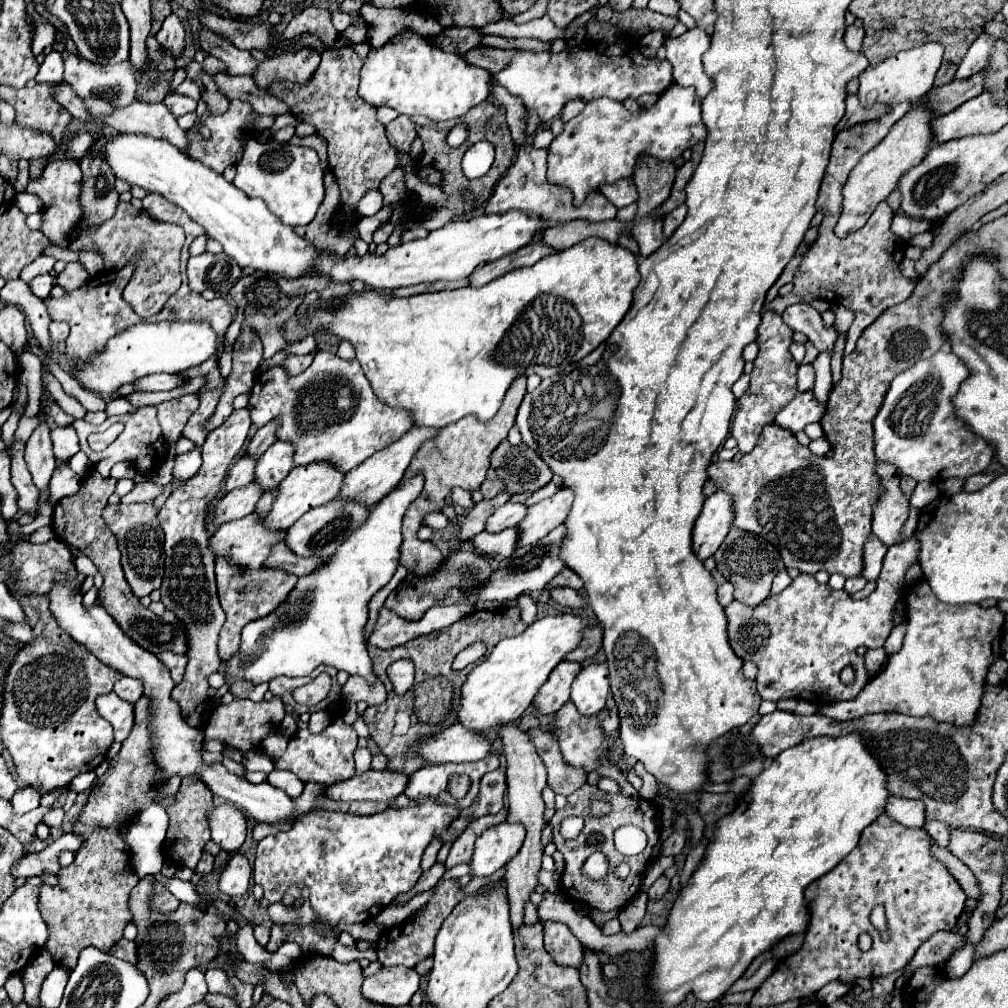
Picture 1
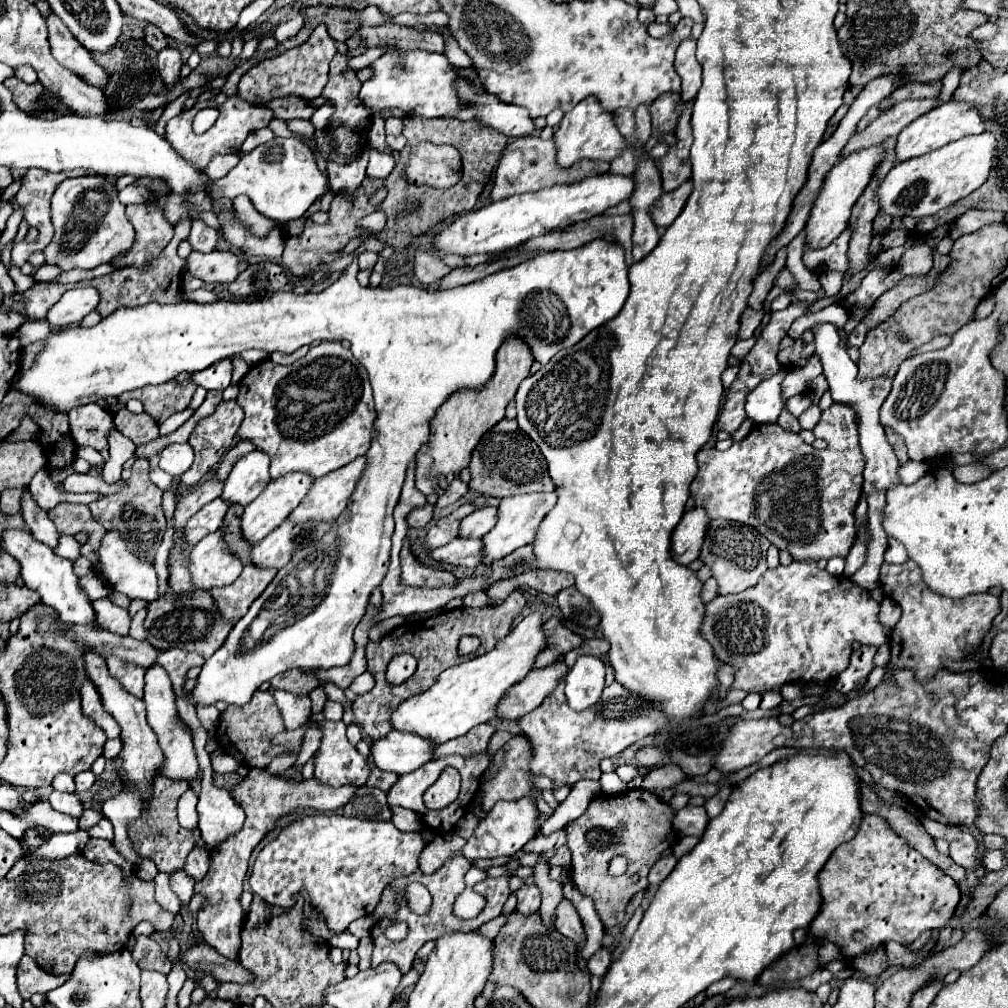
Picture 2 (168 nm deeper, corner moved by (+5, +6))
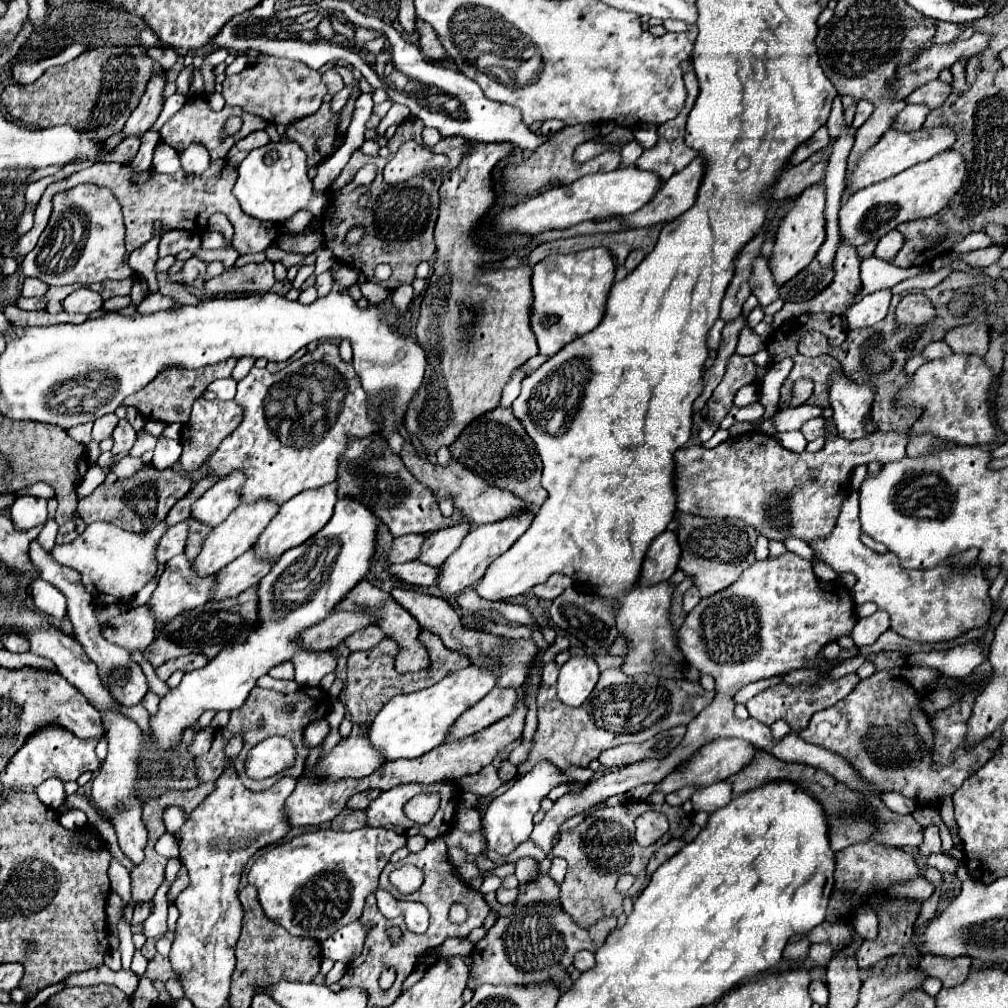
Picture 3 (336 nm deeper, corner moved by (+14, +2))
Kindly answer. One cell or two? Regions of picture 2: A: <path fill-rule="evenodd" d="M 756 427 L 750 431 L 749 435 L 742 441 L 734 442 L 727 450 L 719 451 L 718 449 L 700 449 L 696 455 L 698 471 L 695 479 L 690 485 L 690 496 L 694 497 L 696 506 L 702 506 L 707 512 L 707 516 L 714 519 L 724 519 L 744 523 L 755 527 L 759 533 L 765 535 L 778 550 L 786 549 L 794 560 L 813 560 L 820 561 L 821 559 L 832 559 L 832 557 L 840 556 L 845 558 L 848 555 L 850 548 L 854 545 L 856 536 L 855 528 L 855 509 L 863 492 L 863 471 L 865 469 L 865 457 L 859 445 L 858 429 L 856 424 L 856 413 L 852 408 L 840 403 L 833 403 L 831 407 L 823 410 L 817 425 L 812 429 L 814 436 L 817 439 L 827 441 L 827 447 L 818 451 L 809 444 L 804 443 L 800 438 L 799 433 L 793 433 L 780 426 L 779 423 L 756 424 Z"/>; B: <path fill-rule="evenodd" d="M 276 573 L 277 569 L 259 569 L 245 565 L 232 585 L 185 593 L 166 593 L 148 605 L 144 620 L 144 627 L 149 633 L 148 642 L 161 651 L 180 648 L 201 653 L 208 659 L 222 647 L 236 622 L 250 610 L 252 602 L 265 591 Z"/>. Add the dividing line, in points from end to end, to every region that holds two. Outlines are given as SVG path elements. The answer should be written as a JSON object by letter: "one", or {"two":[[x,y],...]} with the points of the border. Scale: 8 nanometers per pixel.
{"A":"one","B":{"two":[[209,590],[216,608],[225,618],[235,622]]}}

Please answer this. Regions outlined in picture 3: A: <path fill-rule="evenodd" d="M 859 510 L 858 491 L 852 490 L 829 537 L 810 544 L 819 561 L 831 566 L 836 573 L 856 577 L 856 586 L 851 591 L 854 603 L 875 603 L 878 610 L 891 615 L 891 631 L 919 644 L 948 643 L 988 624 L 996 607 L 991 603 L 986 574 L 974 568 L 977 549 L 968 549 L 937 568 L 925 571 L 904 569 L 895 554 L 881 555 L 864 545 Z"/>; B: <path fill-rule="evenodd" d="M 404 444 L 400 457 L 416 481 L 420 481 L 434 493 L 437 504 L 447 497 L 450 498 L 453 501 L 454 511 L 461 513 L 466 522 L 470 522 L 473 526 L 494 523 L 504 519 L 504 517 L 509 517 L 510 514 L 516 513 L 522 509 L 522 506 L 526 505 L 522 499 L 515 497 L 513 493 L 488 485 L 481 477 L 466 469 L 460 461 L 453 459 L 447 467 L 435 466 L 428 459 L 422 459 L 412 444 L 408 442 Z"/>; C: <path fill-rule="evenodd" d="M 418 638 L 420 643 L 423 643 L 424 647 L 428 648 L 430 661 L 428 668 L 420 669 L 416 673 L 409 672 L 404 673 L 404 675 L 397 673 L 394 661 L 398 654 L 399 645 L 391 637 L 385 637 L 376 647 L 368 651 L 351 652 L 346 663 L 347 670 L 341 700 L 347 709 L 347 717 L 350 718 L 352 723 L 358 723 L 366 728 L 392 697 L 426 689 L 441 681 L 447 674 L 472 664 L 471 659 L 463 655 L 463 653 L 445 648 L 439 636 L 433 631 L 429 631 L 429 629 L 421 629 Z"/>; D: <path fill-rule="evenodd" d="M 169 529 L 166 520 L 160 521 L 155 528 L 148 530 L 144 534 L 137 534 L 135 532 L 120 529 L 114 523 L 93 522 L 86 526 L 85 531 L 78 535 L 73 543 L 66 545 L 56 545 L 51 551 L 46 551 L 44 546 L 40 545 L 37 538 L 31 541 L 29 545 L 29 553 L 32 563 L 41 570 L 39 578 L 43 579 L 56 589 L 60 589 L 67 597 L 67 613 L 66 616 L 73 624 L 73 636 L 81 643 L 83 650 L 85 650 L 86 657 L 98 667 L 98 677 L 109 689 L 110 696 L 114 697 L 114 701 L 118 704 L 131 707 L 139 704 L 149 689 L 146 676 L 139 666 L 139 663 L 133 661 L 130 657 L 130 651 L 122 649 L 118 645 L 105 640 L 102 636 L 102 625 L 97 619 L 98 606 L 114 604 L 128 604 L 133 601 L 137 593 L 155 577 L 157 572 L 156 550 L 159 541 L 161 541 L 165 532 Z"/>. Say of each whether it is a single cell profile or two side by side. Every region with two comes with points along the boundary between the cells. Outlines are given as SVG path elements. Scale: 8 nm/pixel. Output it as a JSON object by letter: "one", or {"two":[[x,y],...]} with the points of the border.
{"A":"one","B":"one","C":"one","D":{"two":[[50,552],[50,555],[58,563],[74,568],[80,574],[82,585],[98,605]]}}

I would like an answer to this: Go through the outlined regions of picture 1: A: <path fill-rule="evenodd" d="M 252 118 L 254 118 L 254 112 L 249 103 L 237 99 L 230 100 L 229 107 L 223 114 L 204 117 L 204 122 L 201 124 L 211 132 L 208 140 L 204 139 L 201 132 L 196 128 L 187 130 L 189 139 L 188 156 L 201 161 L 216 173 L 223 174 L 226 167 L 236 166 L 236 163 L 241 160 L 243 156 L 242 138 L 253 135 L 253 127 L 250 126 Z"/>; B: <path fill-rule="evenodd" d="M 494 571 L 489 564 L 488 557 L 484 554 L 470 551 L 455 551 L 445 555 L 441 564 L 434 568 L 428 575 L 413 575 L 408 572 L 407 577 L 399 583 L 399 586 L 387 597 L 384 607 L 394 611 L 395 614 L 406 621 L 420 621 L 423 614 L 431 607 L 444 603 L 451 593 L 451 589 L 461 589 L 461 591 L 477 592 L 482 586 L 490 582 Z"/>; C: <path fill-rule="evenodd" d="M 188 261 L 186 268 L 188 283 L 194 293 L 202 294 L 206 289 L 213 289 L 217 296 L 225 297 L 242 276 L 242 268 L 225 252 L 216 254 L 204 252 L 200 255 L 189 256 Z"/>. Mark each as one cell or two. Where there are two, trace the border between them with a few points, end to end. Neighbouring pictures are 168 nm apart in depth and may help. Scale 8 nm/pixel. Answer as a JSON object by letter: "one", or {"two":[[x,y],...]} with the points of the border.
{"A":"one","B":"one","C":"one"}

